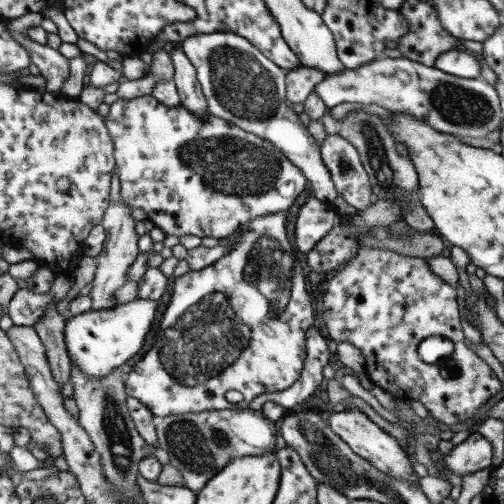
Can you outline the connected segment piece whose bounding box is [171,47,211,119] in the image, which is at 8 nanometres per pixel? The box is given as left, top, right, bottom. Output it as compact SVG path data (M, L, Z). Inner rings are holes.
M180 48L173 49L171 58L175 64L175 78L177 91L181 104L185 105L191 112L194 112L199 119L207 119L209 102L203 94L203 89L197 80L197 69L187 57L187 53Z

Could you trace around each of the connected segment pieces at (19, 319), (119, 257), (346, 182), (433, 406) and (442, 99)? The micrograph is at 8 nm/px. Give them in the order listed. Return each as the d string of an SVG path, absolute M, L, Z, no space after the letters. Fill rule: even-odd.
M18 285L8 304L8 314L13 324L19 326L35 326L45 316L47 307L55 301L49 294L35 294L23 285Z
M111 199L111 206L106 211L102 226L106 231L104 250L95 258L97 263L96 273L92 280L93 289L90 298L93 299L93 310L105 310L105 308L117 307L117 292L130 282L128 273L134 263L139 259L139 234L137 234L137 222L133 218L132 207L125 200L115 201Z
M338 134L326 135L319 148L323 164L333 178L337 195L356 211L362 210L373 196L357 149Z
M361 247L345 265L326 281L327 289L321 302L323 324L327 334L337 343L348 341L359 349L363 357L363 372L373 385L390 394L394 400L415 402L429 412L433 420L442 427L465 422L477 408L499 392L501 382L483 360L463 344L463 333L467 330L459 317L456 291L436 276L425 258L410 258L389 250ZM428 336L441 336L451 342L452 352L434 364L419 360L417 346Z
M457 48L443 52L435 58L433 67L419 64L407 58L375 58L373 61L361 64L354 69L341 69L329 73L319 84L313 86L313 93L325 103L326 108L331 108L341 102L357 102L357 104L375 104L390 112L403 112L405 116L413 116L415 120L423 120L437 132L449 135L471 136L484 140L487 133L499 129L502 121L500 102L493 86L480 78L479 60L468 50L461 51Z

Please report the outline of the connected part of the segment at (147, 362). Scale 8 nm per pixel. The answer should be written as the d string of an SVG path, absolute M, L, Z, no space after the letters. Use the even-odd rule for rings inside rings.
M280 211L267 214L267 216L259 216L251 220L250 223L246 223L236 236L238 236L238 242L233 242L232 250L218 262L200 271L191 269L191 272L188 274L174 280L171 299L165 312L163 312L161 322L159 322L159 331L155 336L157 340L154 341L152 348L144 354L144 357L139 360L134 369L126 376L127 394L146 404L151 409L151 412L154 412L157 419L173 414L189 414L189 412L246 409L250 407L250 402L253 402L258 396L284 391L299 380L303 360L305 359L305 334L312 328L313 308L311 308L311 298L307 294L307 290L305 290L302 268L298 265L295 255L295 246L291 244L289 234L287 234L287 212ZM229 390L241 392L243 396L242 401L238 403L229 402L225 398L225 394Z

